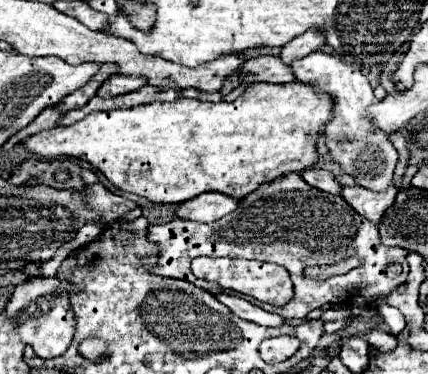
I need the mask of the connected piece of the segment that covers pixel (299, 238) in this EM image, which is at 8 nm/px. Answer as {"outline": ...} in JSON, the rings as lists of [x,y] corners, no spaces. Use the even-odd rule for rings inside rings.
{"outline":[[[298,172],[284,174],[264,186],[258,186],[252,194],[240,200],[240,206],[210,224],[202,222],[186,222],[184,218],[174,218],[168,224],[152,226],[148,230],[148,238],[160,246],[160,256],[154,274],[187,280],[197,287],[203,288],[213,295],[230,293],[222,290],[216,283],[198,279],[190,270],[190,262],[196,256],[236,256],[236,258],[260,258],[276,264],[284,264],[294,282],[294,298],[286,306],[274,306],[272,312],[296,320],[306,318],[308,312],[320,308],[322,304],[334,306],[376,306],[380,316],[390,328],[390,334],[400,334],[404,330],[404,318],[398,310],[390,308],[384,300],[398,284],[406,280],[409,265],[406,264],[406,250],[388,248],[388,264],[402,264],[400,278],[386,278],[386,246],[380,242],[378,226],[360,218],[348,202],[340,196],[324,194],[314,186],[308,186]],[[356,256],[360,266],[350,270],[344,276],[334,276],[324,282],[308,280],[302,276],[302,270],[312,264],[336,264]]]}

